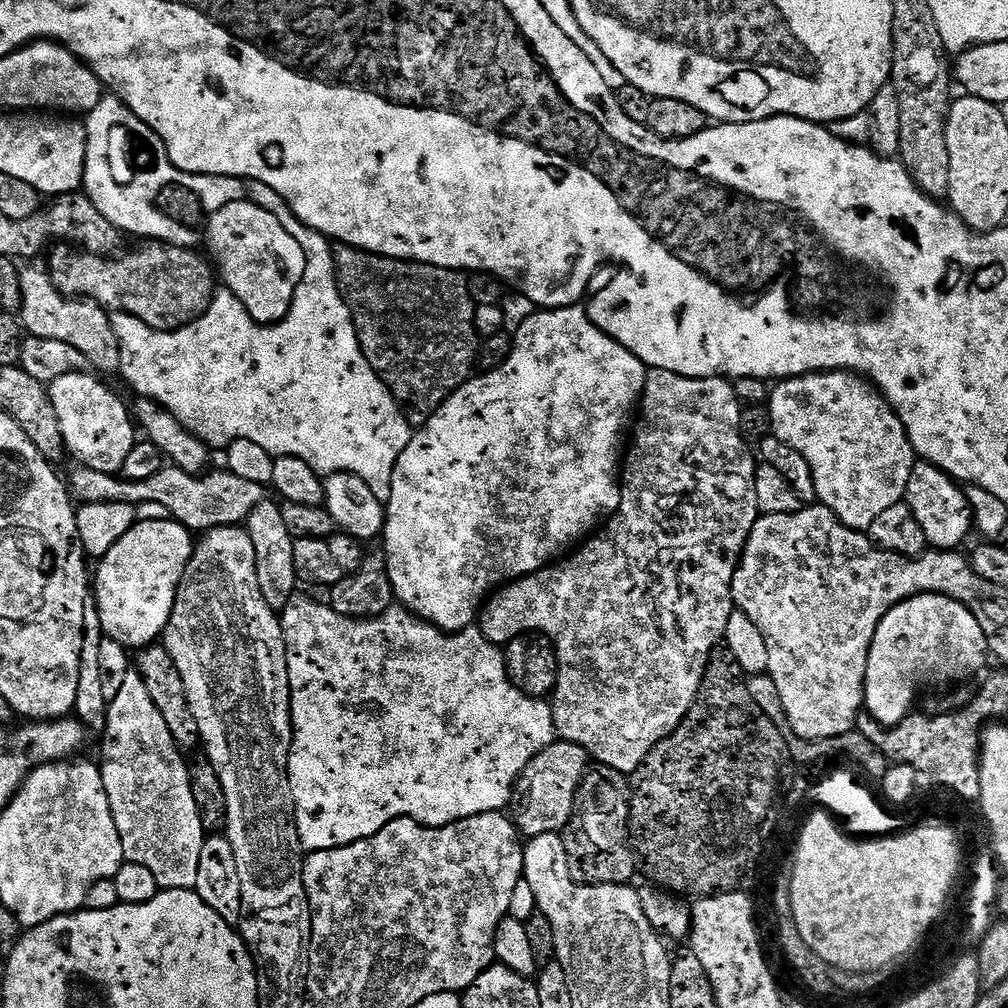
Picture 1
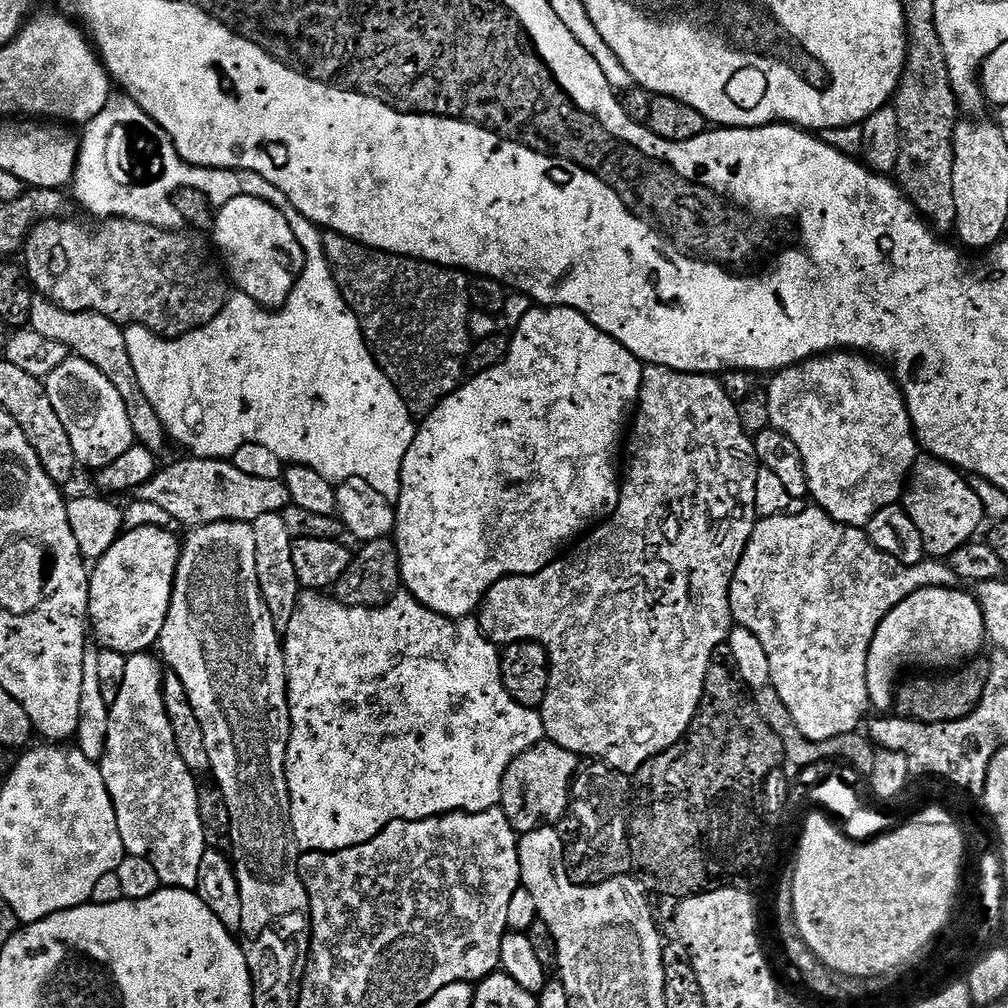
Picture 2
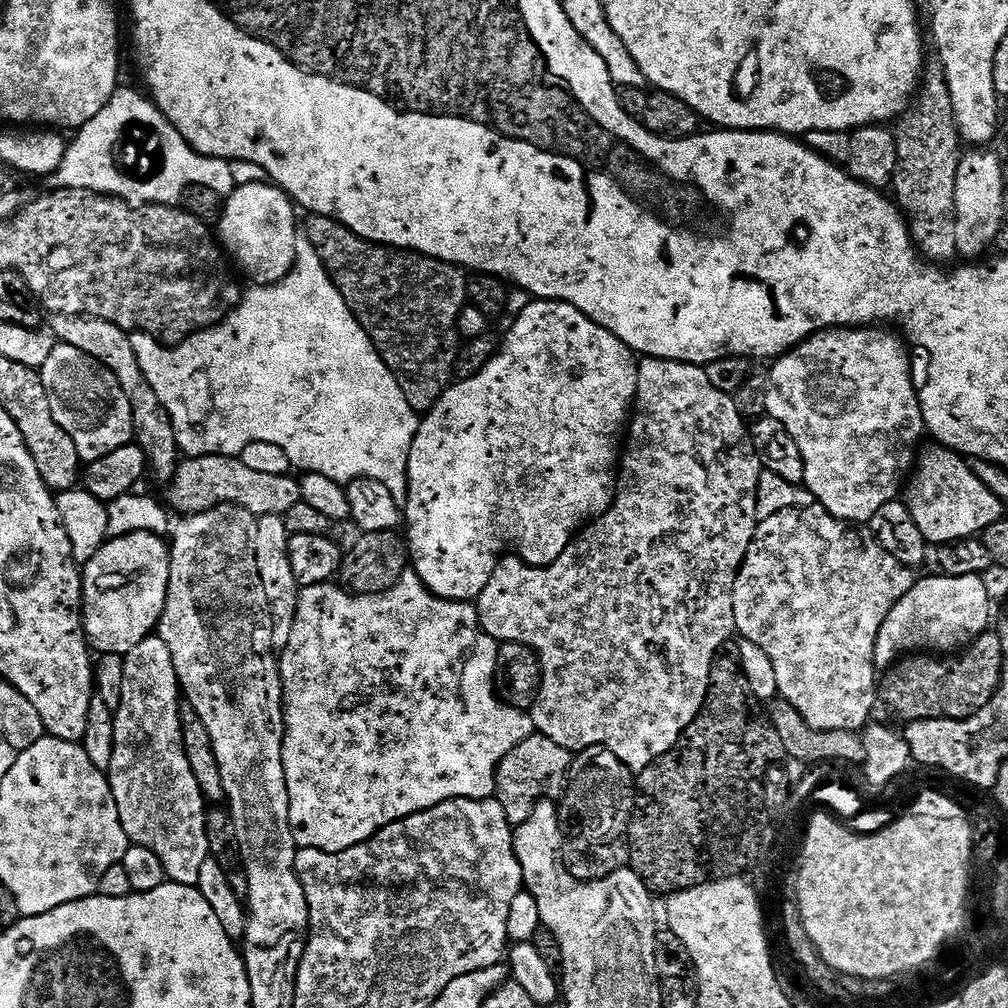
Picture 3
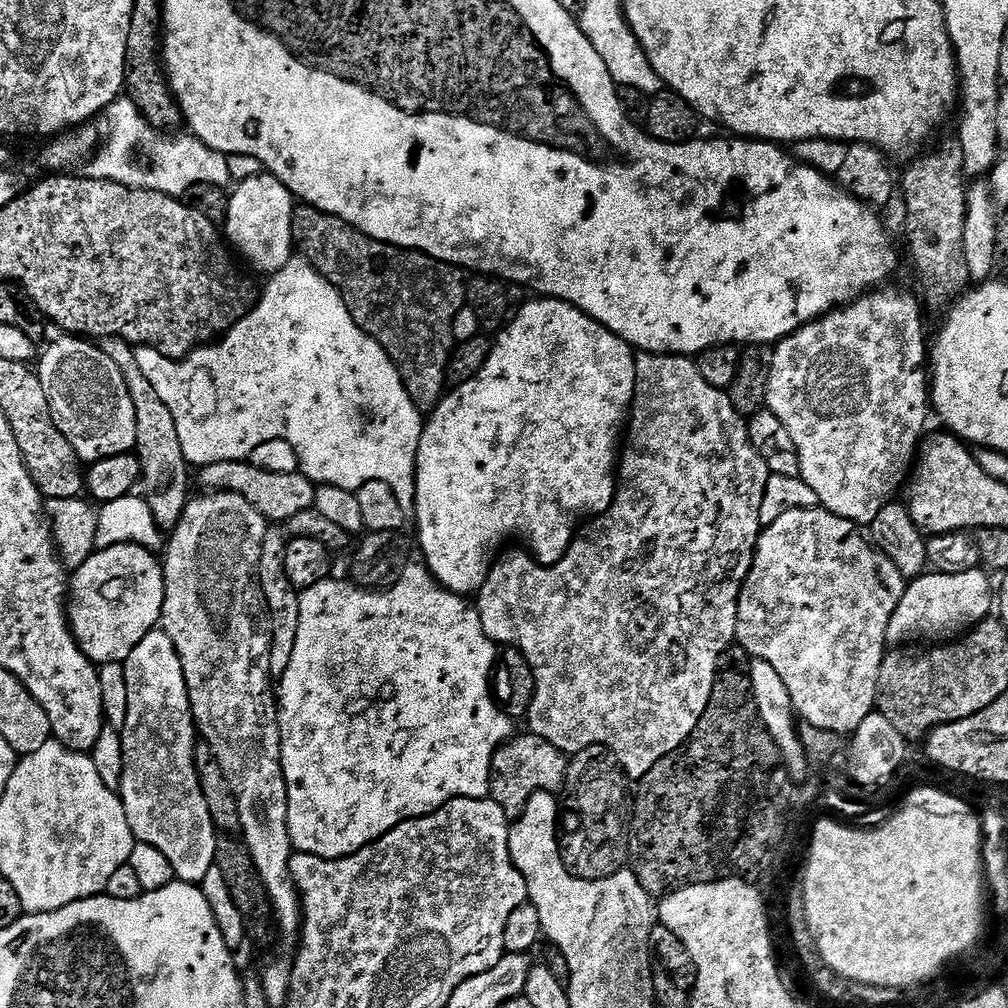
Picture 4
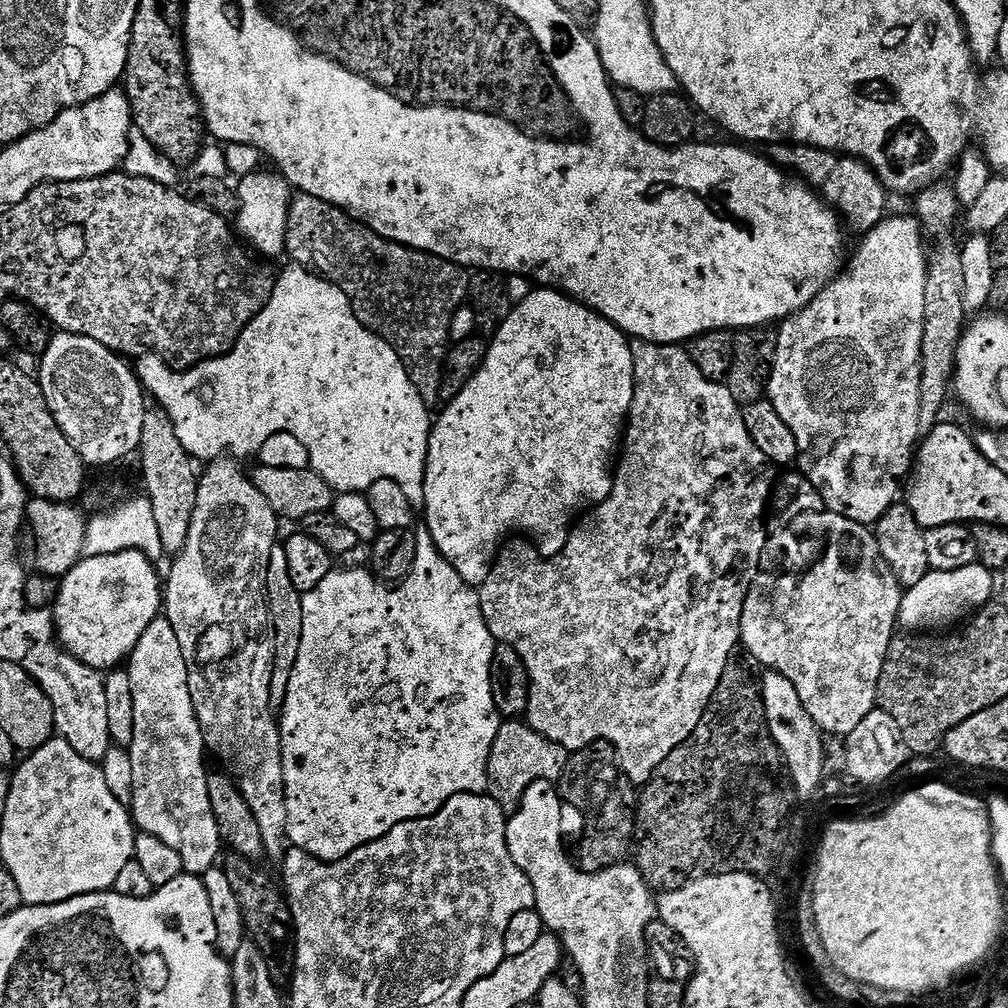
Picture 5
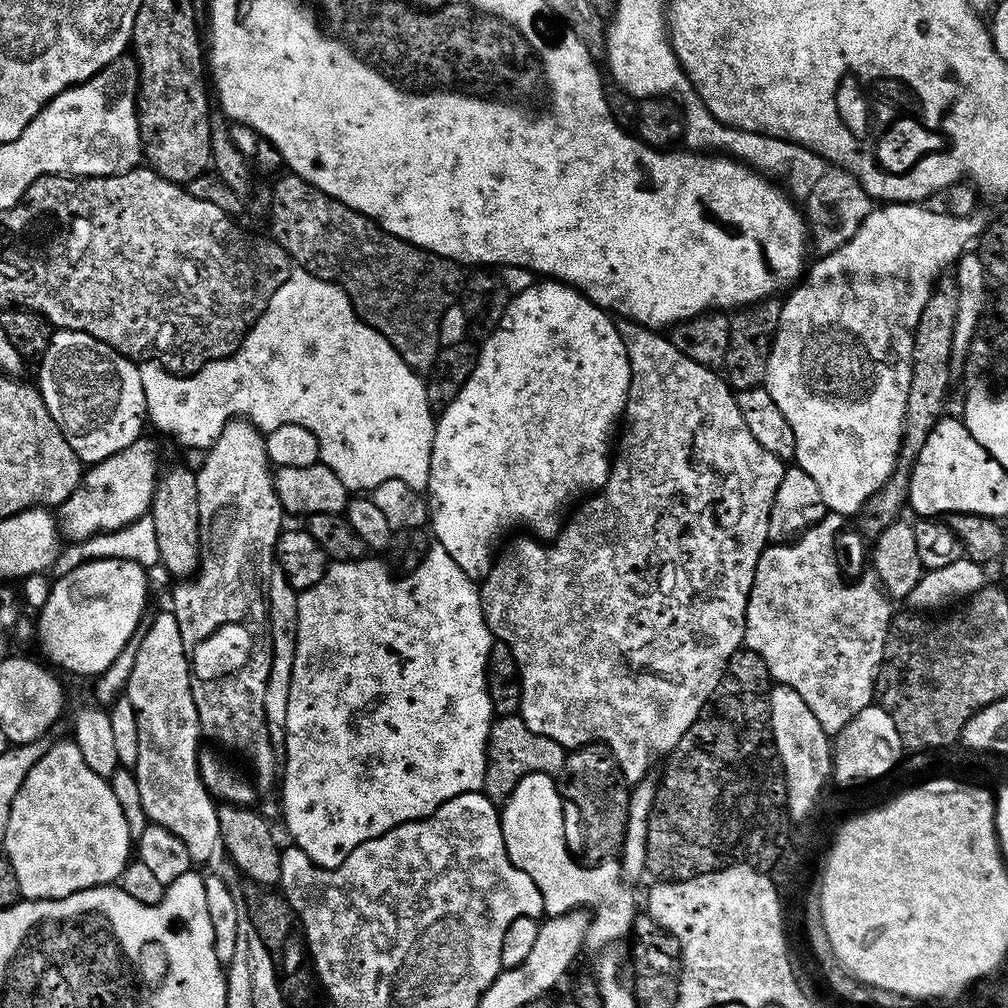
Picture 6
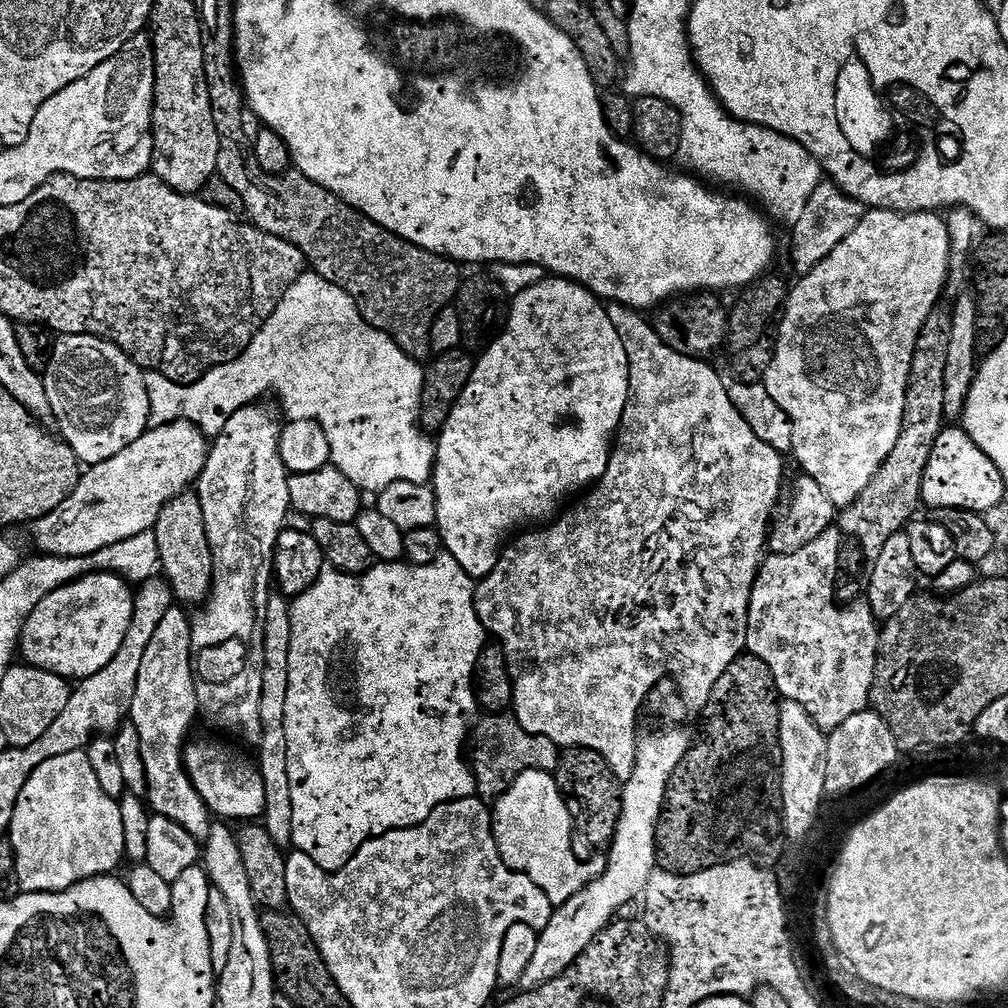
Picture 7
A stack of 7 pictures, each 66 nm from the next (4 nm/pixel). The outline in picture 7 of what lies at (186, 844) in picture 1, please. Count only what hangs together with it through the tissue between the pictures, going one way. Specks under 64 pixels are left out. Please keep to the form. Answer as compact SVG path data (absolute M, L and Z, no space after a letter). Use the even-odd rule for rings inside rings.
M180 606L166 610L150 646L146 646L146 655L142 658L142 667L138 670L136 697L132 703L130 723L138 730L142 738L142 762L146 766L148 794L146 804L157 816L170 818L178 822L195 840L208 839L214 820L210 810L202 802L198 790L184 769L184 750L189 743L188 731L192 723L198 720L196 706L197 677L194 675L194 657L192 655L192 622L189 613Z

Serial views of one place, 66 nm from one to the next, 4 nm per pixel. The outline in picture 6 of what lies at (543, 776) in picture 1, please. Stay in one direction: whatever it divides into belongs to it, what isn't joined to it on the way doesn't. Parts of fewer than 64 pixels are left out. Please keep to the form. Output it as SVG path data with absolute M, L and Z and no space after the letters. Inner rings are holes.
M519 716L497 719L488 739L488 769L484 779L484 792L493 802L506 802L516 787L530 774L546 774L556 778L564 769L566 750L550 738L534 734Z

